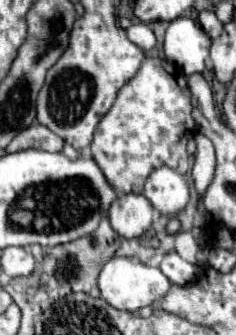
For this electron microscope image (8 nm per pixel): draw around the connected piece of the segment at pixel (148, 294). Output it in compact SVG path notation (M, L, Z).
M112 257L102 267L102 271L100 271L98 287L100 287L102 299L108 305L112 305L114 309L120 309L120 311L138 311L140 307L152 305L154 301L162 299L164 293L170 289L170 281L156 267L148 267L144 263L136 263L136 261L130 261L126 257Z

